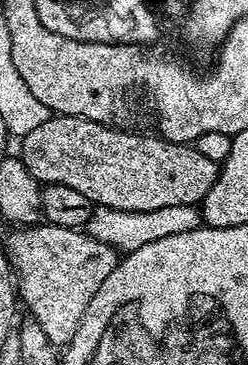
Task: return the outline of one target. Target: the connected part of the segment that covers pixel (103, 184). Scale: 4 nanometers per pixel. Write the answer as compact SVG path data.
M53 115L42 127L34 127L30 135L19 142L19 156L34 179L44 185L74 187L86 195L93 206L118 211L158 211L158 207L199 206L204 196L214 187L221 166L214 159L206 159L195 144L166 141L159 135L143 137L140 133L123 133L123 128L113 127L103 121L91 121L85 117L61 117Z

